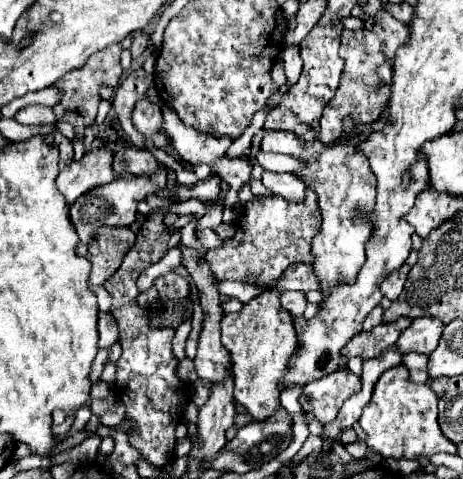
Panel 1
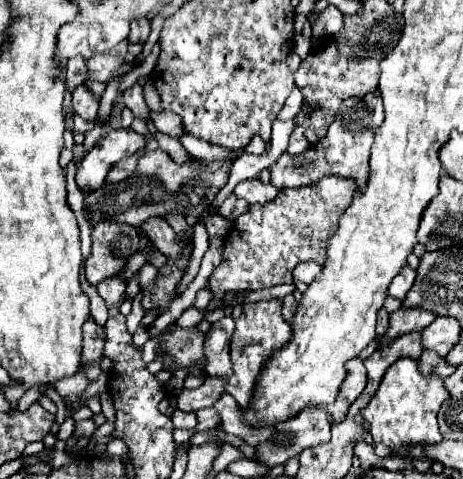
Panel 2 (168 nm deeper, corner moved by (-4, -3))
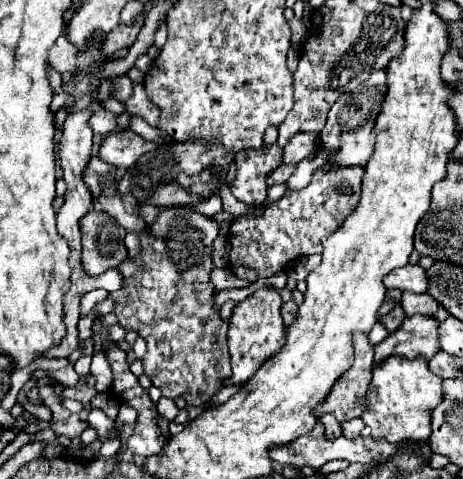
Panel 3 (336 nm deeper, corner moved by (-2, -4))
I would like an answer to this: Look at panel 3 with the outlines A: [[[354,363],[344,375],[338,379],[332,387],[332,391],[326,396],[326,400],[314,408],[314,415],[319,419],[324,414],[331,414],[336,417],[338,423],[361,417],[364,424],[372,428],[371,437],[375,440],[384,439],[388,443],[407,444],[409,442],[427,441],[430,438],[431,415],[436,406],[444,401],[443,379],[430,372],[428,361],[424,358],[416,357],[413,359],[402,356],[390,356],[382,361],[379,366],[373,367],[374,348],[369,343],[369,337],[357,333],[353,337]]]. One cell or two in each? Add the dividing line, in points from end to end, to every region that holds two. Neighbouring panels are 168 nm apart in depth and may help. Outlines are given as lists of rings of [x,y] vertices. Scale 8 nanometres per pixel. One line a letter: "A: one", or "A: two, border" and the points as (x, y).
A: two, border (373, 367), (365, 393), (361, 416)

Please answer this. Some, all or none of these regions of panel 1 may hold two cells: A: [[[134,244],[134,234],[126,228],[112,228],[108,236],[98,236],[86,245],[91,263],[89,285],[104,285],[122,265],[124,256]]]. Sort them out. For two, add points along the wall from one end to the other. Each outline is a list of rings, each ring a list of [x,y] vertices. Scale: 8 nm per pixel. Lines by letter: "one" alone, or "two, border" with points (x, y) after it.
A: one

